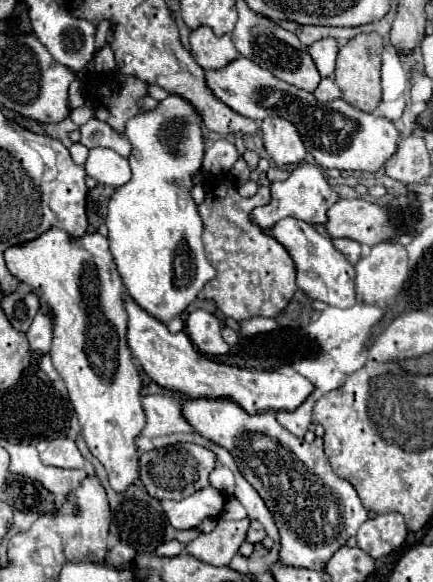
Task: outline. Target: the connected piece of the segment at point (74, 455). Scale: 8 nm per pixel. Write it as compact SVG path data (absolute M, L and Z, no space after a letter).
M55 438L41 454L41 462L57 468L83 468L85 460L71 438Z

